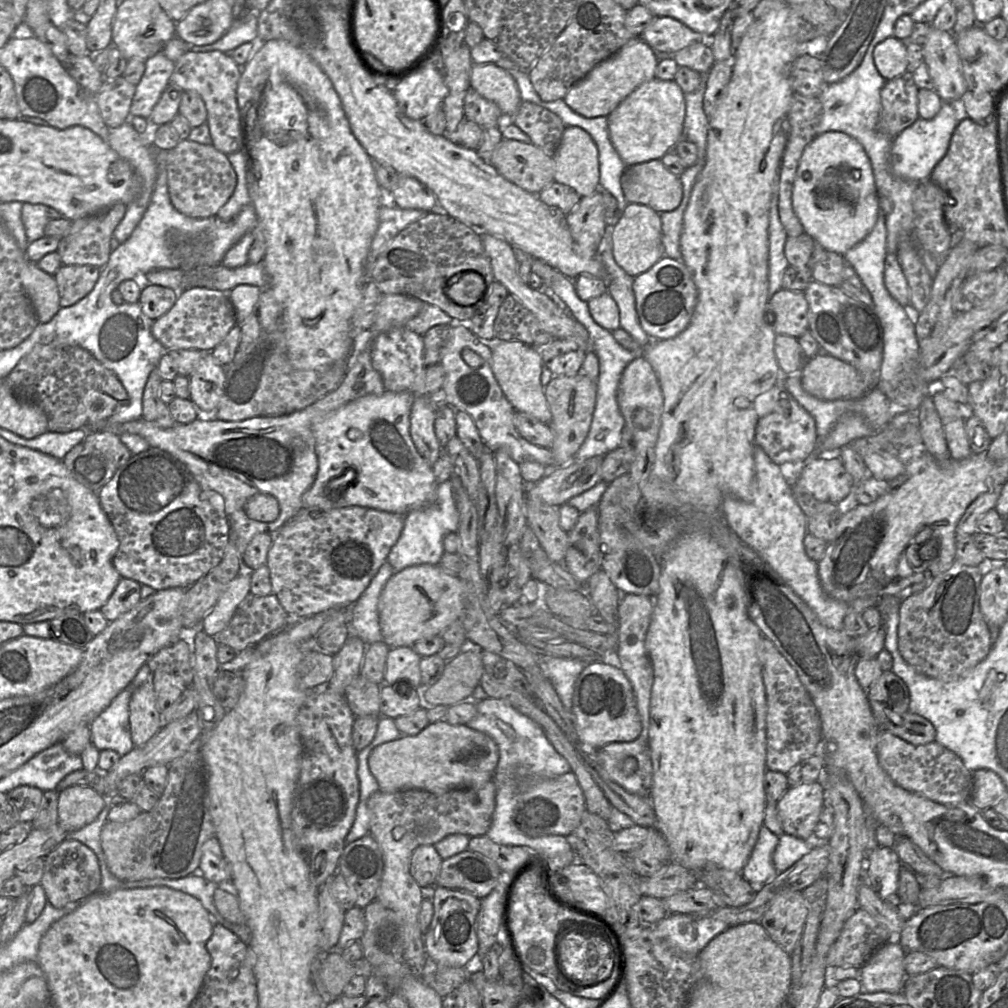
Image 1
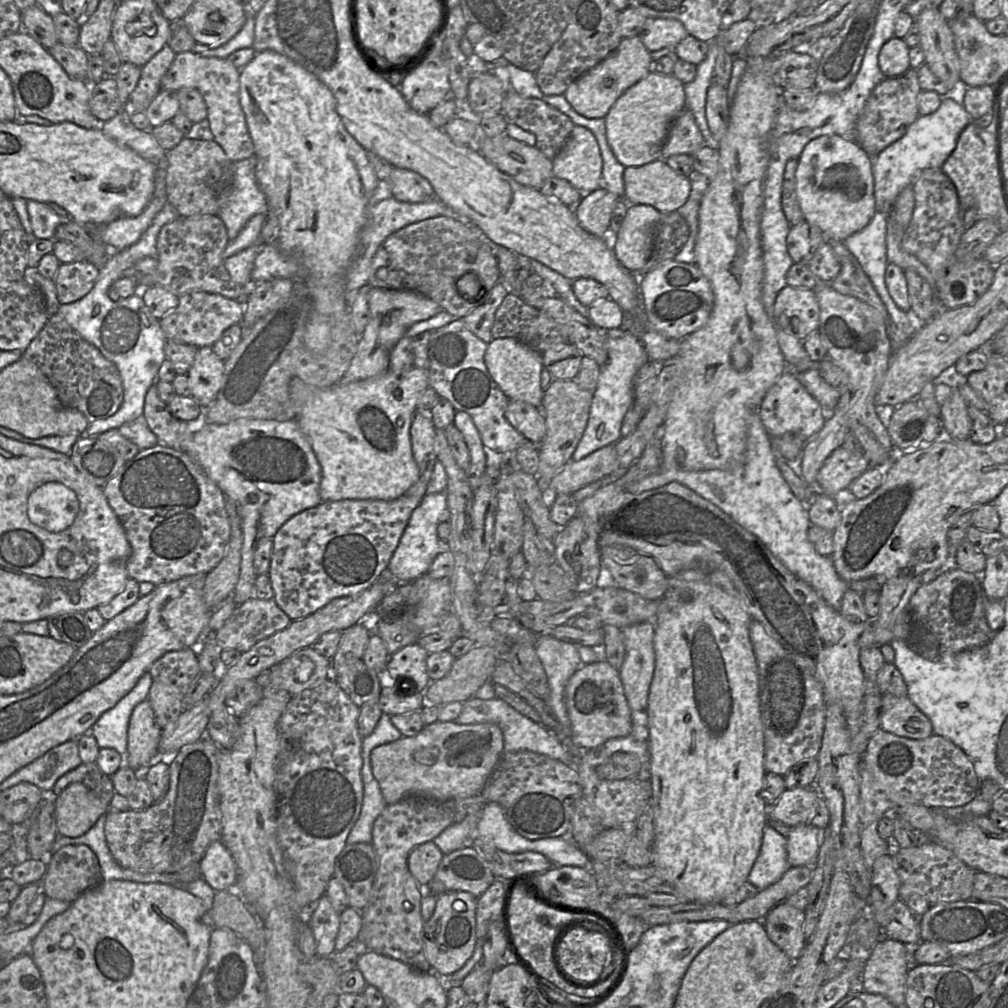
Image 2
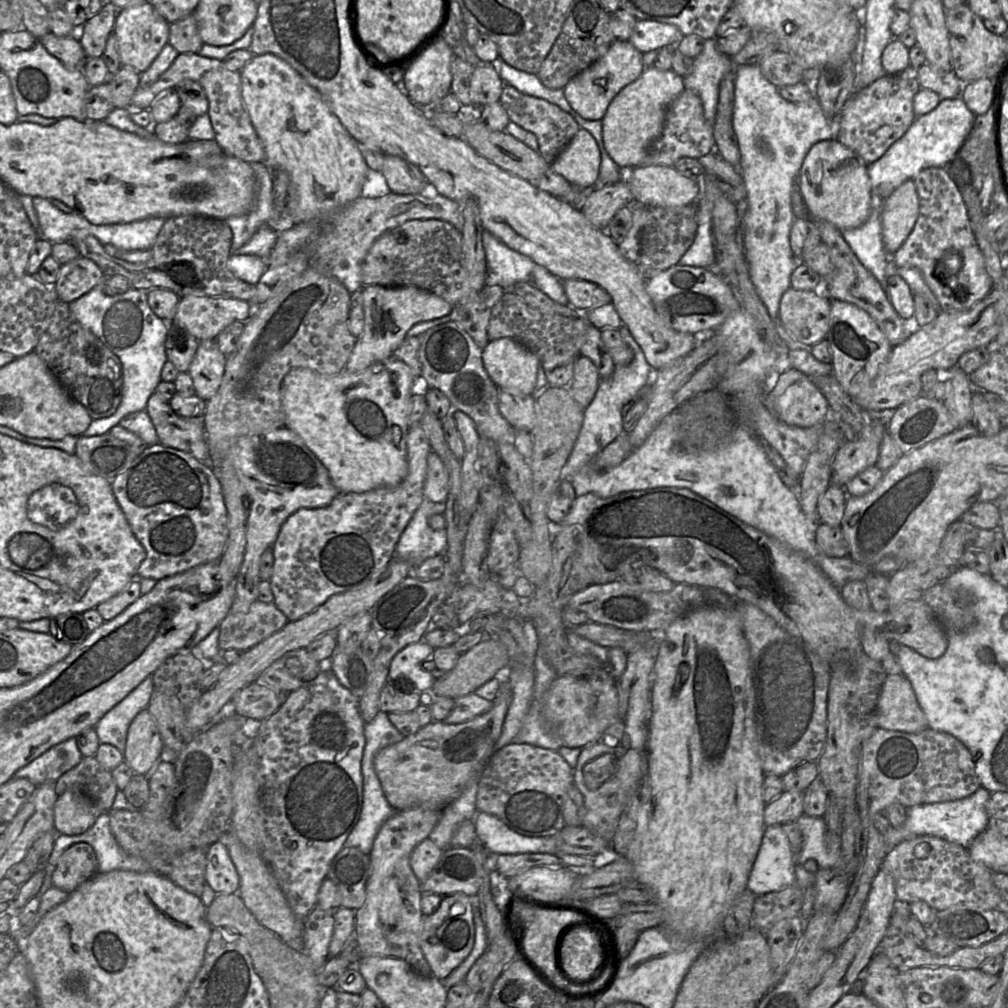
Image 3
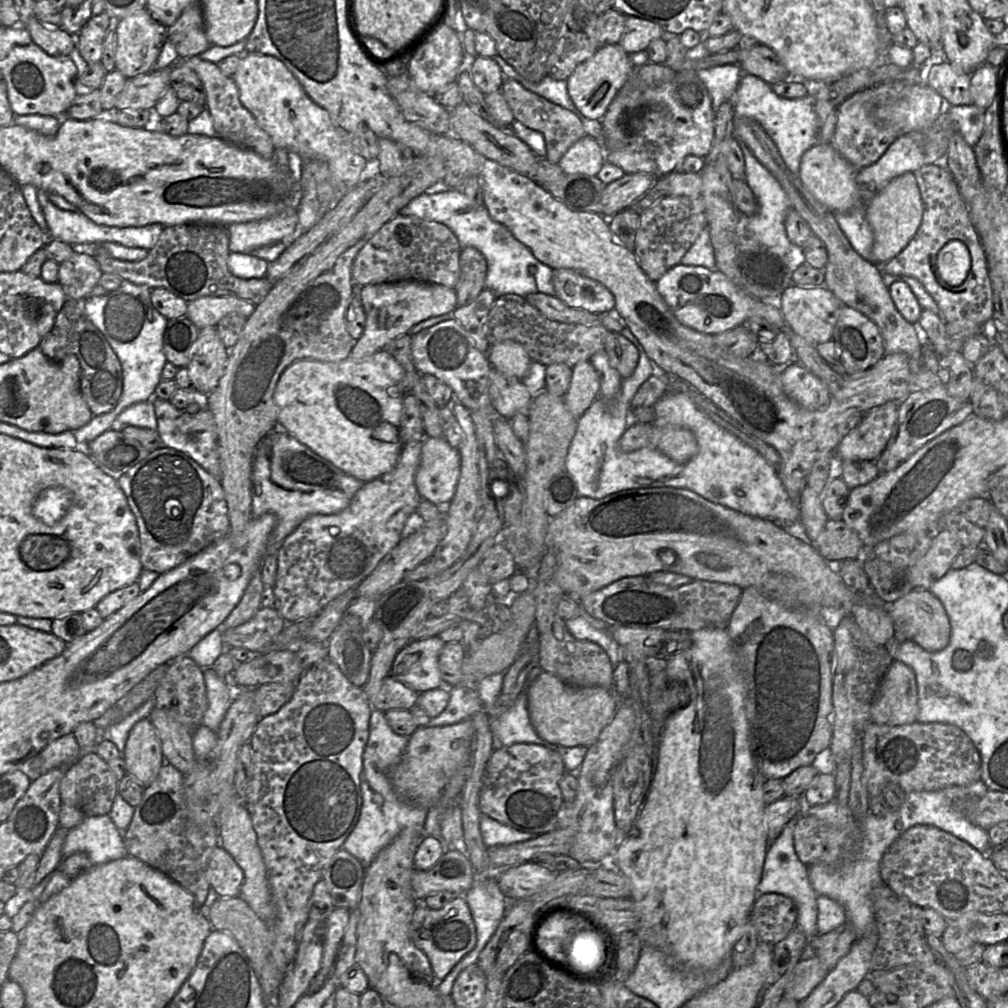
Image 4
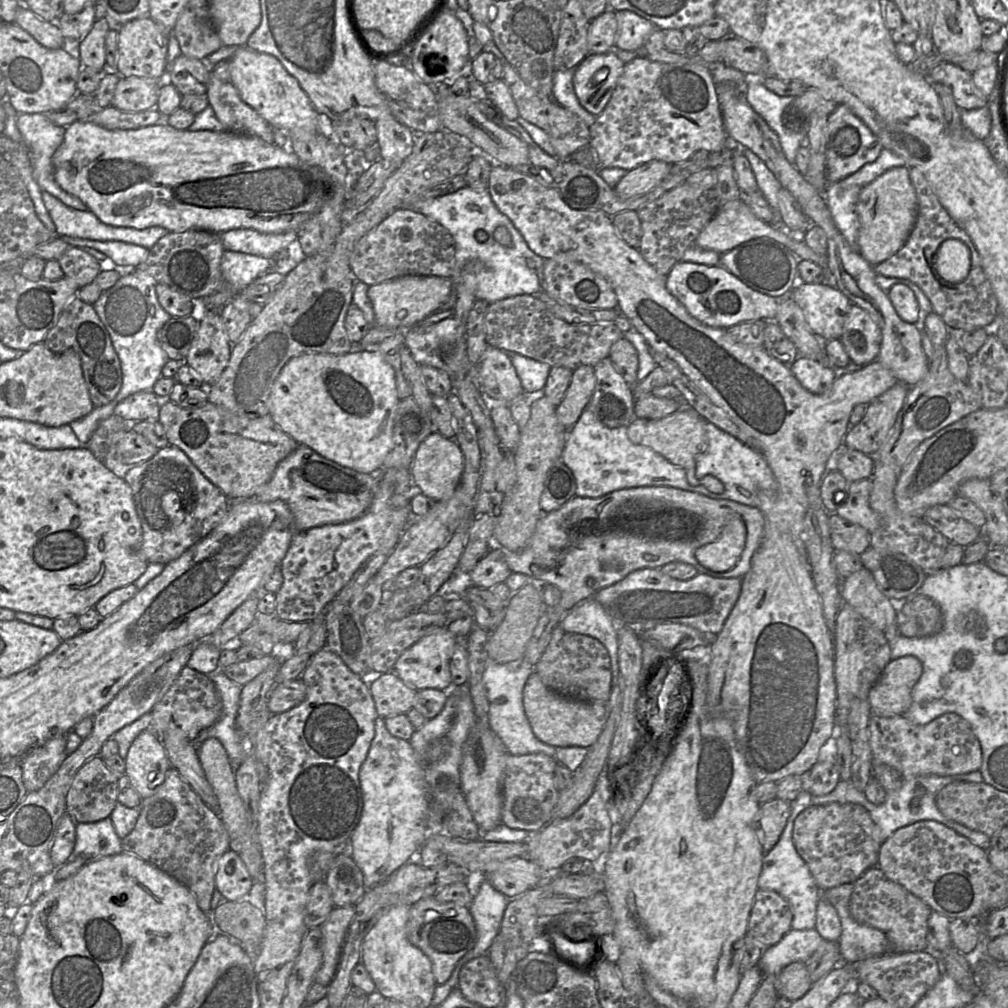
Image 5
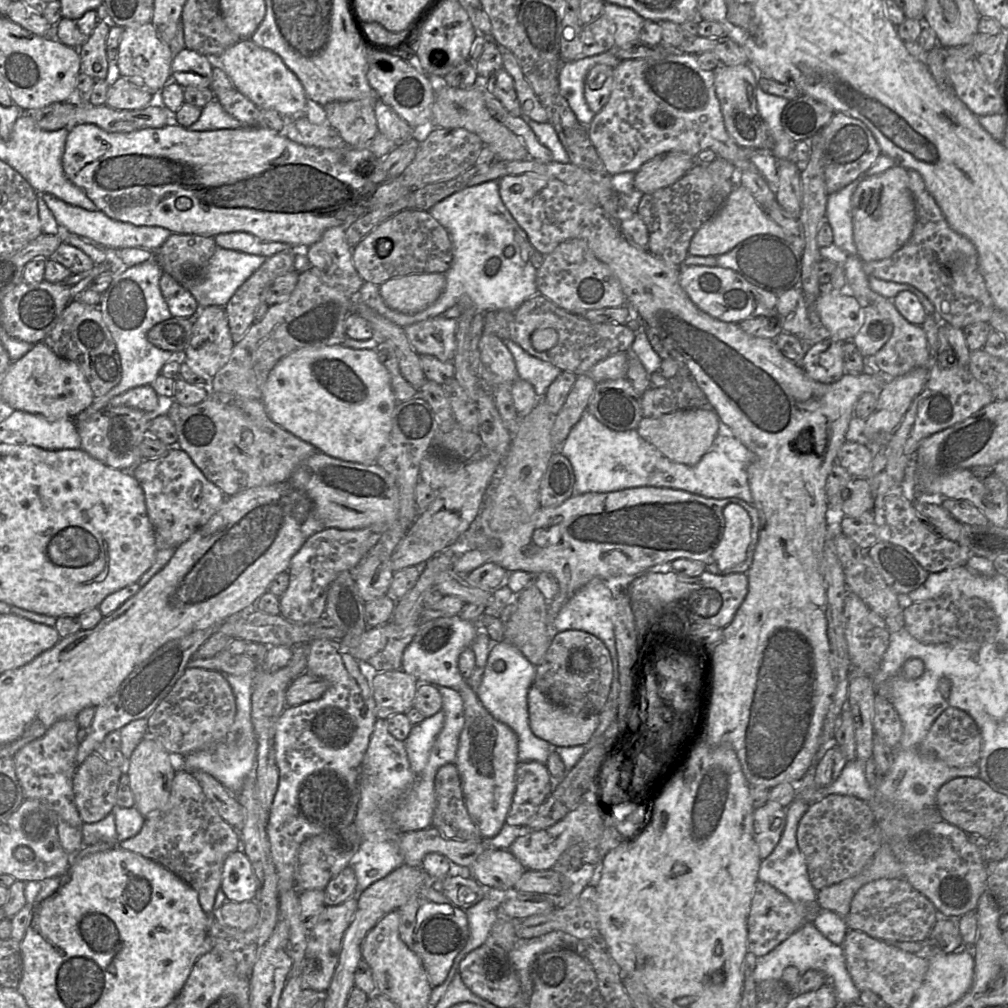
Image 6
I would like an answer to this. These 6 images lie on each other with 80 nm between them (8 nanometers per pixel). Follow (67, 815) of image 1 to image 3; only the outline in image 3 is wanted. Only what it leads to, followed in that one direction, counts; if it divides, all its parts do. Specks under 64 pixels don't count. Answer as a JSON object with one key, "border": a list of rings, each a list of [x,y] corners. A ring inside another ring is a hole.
{"border":[[[68,789],[55,802],[54,830],[57,835],[80,835],[90,829],[102,813],[100,807],[81,790]]]}

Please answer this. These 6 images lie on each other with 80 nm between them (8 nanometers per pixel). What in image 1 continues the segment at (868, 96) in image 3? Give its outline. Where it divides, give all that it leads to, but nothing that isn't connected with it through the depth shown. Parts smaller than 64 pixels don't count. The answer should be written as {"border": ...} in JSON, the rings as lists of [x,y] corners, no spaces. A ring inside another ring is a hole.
{"border":[[[912,71],[886,81],[881,89],[878,129],[895,138],[918,118],[918,91]]]}

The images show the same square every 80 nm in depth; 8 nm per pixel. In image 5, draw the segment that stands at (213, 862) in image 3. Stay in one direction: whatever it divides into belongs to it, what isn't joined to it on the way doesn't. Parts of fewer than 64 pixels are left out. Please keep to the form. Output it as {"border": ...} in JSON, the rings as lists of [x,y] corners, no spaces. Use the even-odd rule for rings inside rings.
{"border":[[[226,851],[218,860],[215,871],[215,889],[228,901],[247,899],[253,880],[239,855]]]}

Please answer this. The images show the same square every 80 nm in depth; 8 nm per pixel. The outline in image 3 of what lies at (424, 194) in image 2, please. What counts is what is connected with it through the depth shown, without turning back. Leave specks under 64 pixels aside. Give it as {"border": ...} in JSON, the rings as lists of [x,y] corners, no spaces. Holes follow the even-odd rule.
{"border":[[[384,155],[381,173],[394,194],[418,194],[429,184],[417,166],[394,155]]]}

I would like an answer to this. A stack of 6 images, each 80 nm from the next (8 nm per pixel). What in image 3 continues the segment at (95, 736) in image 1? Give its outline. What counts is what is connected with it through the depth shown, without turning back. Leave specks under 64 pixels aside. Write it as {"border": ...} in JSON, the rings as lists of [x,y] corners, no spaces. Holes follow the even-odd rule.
{"border":[[[147,676],[93,727],[100,744],[109,744],[124,754],[128,729],[135,716],[147,709],[154,685]]]}

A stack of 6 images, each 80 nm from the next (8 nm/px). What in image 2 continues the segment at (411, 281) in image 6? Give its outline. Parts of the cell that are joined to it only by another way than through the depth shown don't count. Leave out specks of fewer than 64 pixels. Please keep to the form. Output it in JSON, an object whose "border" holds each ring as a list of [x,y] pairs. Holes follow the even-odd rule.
{"border":[[[371,287],[368,295],[368,323],[359,336],[357,351],[350,366],[338,382],[347,385],[383,374],[389,365],[389,355],[406,330],[416,322],[427,320],[442,311],[430,298],[410,290],[388,290]]]}

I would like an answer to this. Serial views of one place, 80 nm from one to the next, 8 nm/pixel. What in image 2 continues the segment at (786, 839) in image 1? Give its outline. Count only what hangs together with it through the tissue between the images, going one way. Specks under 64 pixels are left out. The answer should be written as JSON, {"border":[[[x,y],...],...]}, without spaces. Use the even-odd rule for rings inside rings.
{"border":[[[811,823],[800,824],[787,836],[787,861],[791,867],[811,866],[817,859],[822,844],[822,831]]]}

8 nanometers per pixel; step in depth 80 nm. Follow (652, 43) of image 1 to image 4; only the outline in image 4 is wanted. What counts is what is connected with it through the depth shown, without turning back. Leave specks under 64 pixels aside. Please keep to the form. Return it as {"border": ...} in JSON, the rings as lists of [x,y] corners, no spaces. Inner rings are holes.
{"border":[[[626,15],[624,34],[618,44],[628,54],[644,51],[651,41],[663,38],[665,42],[676,34],[665,32],[663,28],[649,20]]]}

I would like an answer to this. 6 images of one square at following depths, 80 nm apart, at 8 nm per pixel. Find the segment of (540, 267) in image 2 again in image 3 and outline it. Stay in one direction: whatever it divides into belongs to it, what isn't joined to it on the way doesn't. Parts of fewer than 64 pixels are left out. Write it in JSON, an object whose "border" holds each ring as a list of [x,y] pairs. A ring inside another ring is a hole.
{"border":[[[486,230],[482,232],[482,245],[487,260],[488,283],[495,283],[508,291],[518,282],[532,282],[536,263],[529,257],[510,249]]]}

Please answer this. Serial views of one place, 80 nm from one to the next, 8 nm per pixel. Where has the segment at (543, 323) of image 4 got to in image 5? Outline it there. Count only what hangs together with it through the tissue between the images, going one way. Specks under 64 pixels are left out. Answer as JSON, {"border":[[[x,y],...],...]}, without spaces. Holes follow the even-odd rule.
{"border":[[[518,295],[489,304],[485,318],[485,339],[489,346],[508,354],[518,353],[551,367],[562,366],[574,371],[582,365],[594,367],[602,359],[609,357],[612,345],[624,337],[624,333],[614,324],[571,324],[556,317],[537,295]]]}

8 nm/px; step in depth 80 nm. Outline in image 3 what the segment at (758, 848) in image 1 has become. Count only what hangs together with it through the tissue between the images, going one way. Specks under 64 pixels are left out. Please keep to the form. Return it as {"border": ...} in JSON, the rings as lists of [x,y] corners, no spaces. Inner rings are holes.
{"border":[[[782,825],[766,826],[747,888],[757,896],[796,886],[796,864]]]}

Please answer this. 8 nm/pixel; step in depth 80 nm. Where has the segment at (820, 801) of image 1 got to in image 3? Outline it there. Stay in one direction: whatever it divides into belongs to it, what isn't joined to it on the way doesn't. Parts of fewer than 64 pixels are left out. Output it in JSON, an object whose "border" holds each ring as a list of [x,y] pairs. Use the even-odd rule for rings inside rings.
{"border":[[[784,791],[775,800],[767,803],[764,810],[766,826],[794,822],[804,815],[804,795],[800,791]]]}

